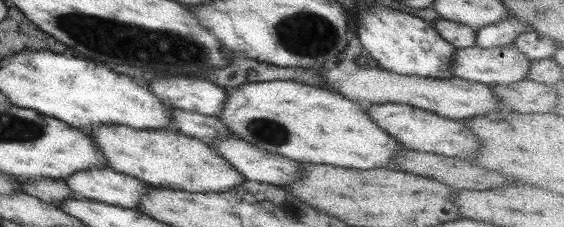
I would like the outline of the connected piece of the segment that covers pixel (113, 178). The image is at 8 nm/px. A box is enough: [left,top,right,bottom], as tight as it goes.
[63,167,150,210]

